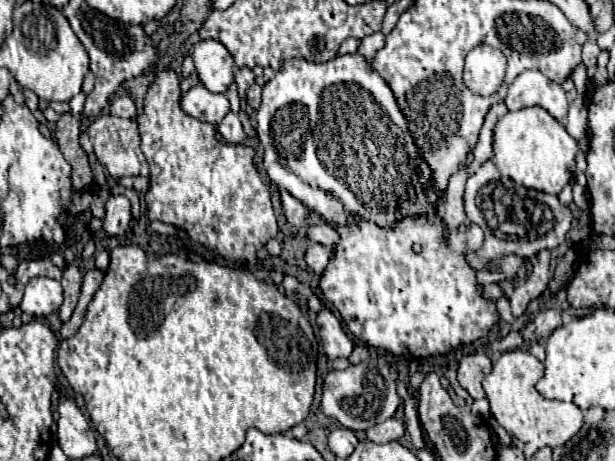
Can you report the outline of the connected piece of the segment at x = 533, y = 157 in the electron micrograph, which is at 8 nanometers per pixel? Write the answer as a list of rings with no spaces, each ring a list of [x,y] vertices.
[[[532,106],[518,112],[508,112],[502,116],[494,130],[494,164],[502,176],[512,178],[516,184],[534,188],[548,194],[560,194],[560,190],[570,182],[576,170],[574,156],[578,152],[578,142],[566,132],[566,128],[556,122],[544,108]]]

